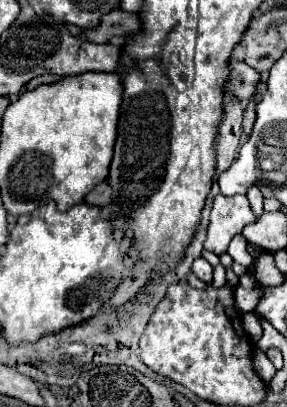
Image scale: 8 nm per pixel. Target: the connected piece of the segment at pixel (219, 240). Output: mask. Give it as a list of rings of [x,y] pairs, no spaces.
[[[218,194],[214,198],[210,210],[210,226],[208,238],[204,242],[204,250],[214,254],[224,254],[228,250],[230,240],[242,232],[244,226],[256,222],[256,214],[250,208],[250,202],[244,194],[234,194],[230,198]]]

